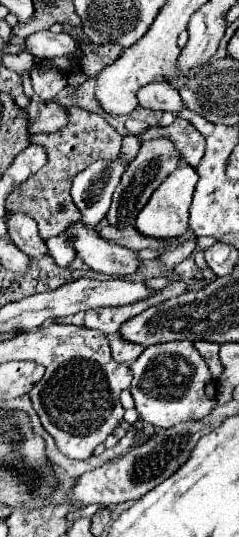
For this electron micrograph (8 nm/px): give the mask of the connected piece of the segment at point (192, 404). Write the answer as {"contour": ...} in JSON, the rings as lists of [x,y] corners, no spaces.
{"contour":[[[165,342],[147,346],[143,354],[129,364],[129,368],[133,370],[133,382],[129,390],[135,398],[135,408],[145,422],[157,428],[171,428],[179,422],[205,418],[215,406],[217,382],[209,374],[205,360],[191,342]]]}

